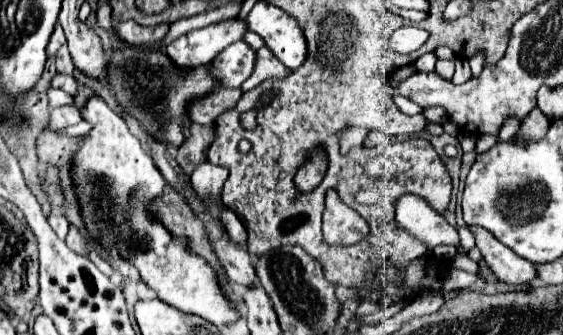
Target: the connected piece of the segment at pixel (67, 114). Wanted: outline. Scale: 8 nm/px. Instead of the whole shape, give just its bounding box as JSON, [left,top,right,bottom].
[46,105,81,130]

